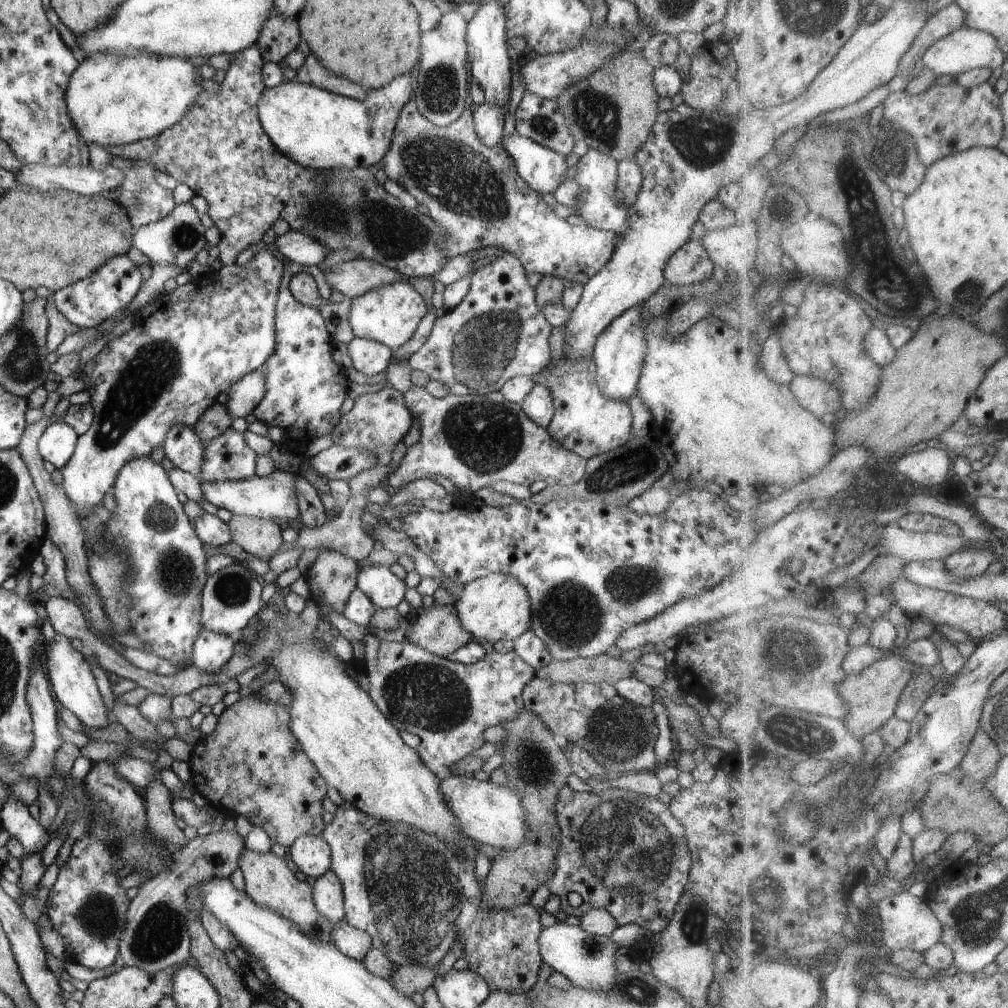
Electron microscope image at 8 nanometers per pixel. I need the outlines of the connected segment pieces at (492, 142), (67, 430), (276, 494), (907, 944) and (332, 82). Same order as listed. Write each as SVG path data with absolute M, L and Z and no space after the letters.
M484 103L473 108L473 112L478 140L484 146L497 146L504 134L506 112L502 110L502 106L490 106Z
M64 421L54 422L38 440L40 457L53 464L56 469L62 469L72 458L78 438L74 428Z
M274 471L266 478L256 475L250 479L214 482L214 480L200 480L202 498L212 503L218 509L223 508L234 515L248 515L255 518L266 518L271 520L296 521L298 518L298 502L296 498L296 476L294 472Z
M903 889L895 893L887 891L879 897L877 913L883 923L885 951L911 949L925 954L944 937L943 924L930 908L926 897L918 898Z
M310 54L304 64L296 70L296 77L294 78L297 84L312 84L318 86L323 90L328 90L333 94L338 94L354 100L364 100L368 96L368 88L362 88L350 80L338 78L334 74L328 74L328 70L318 62L318 56Z

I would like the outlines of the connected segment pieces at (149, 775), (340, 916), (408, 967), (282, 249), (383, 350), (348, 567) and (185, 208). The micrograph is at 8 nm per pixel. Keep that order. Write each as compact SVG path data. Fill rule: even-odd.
M158 750L158 760L156 762L147 762L130 756L119 756L114 759L114 766L118 774L122 774L138 792L143 793L148 784L154 780L156 774L164 768L171 768L174 758L166 750Z
M328 870L311 883L312 900L318 913L332 924L345 919L343 891L336 874Z
M406 964L395 966L391 977L392 984L402 996L412 996L414 993L423 994L433 986L440 964L424 966L424 964Z
M288 230L282 236L272 236L273 239L278 254L286 256L286 259L301 266L316 266L324 260L324 256L331 253L324 244L294 230Z
M355 337L348 344L352 367L367 377L381 372L386 373L386 368L392 359L392 353L393 351L388 346L361 337Z
M327 549L320 552L314 564L303 574L310 591L322 596L324 604L336 612L357 588L358 564L348 556Z
M190 202L176 206L174 212L168 214L168 217L159 222L144 225L136 229L133 234L133 246L147 256L152 264L172 264L180 268L186 267L194 260L206 244L205 228L202 226L201 216Z

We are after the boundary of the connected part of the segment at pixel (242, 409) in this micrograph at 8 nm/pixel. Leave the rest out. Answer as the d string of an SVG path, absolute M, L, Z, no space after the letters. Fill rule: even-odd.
M262 369L254 370L238 382L234 382L228 392L228 402L225 404L230 418L235 420L252 414L266 394L265 385Z

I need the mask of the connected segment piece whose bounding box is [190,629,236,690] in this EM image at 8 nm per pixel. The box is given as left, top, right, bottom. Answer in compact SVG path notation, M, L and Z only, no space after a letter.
M202 629L192 648L192 671L202 676L214 676L214 686L224 689L224 682L218 678L222 676L222 668L228 664L234 654L235 637L218 634L212 630Z

